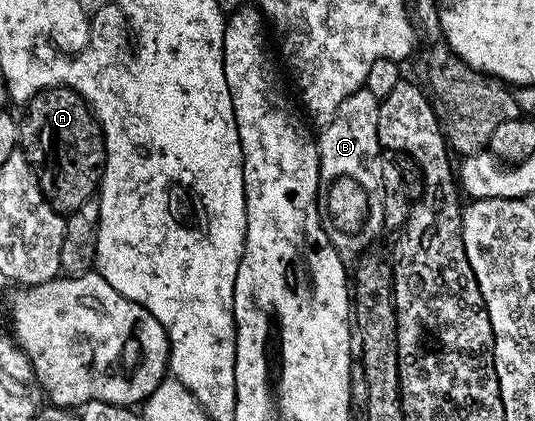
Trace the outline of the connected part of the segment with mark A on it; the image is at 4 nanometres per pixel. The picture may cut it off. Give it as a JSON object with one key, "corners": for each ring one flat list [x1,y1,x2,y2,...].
{"corners":[[68,86,40,90,27,101,24,110,17,126,18,145,35,170,47,202,62,215,69,215,96,197,105,161,103,129,86,100]]}

